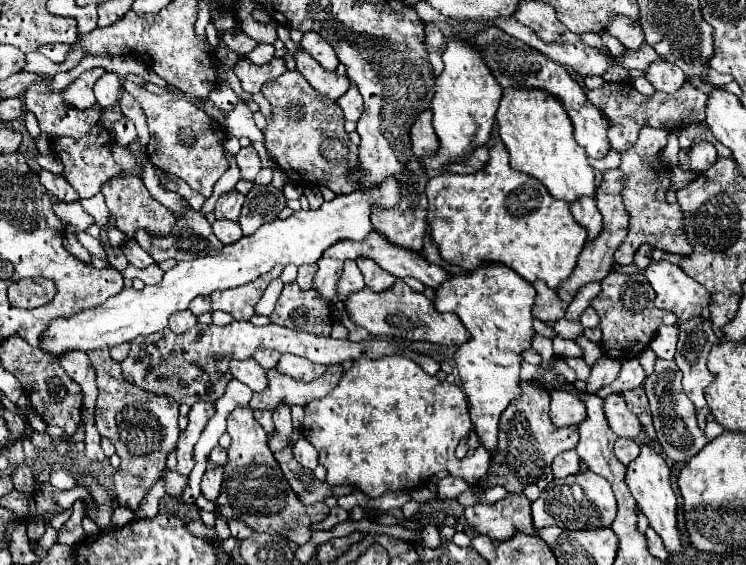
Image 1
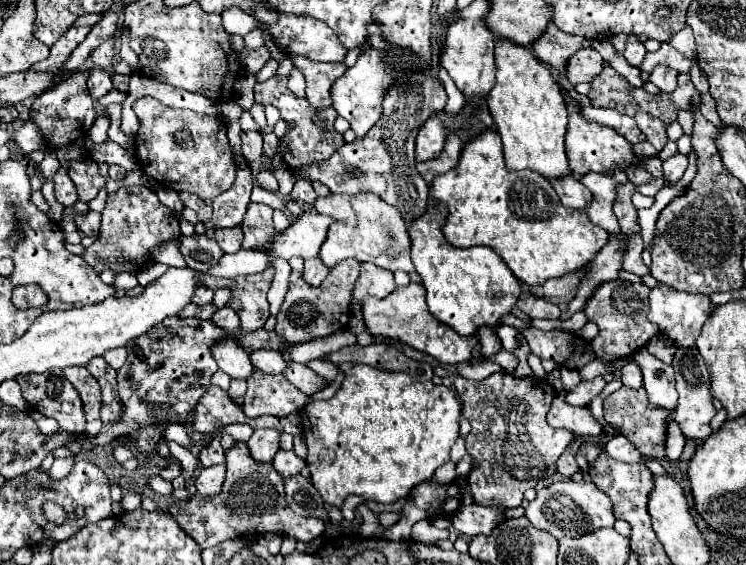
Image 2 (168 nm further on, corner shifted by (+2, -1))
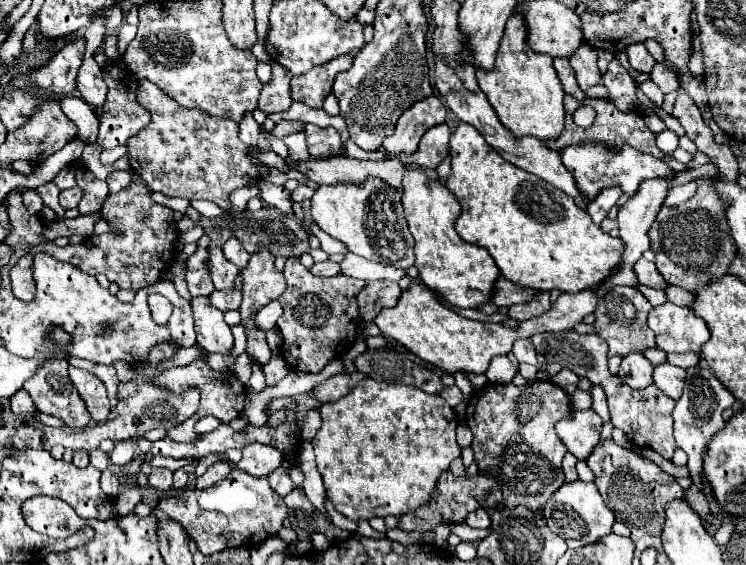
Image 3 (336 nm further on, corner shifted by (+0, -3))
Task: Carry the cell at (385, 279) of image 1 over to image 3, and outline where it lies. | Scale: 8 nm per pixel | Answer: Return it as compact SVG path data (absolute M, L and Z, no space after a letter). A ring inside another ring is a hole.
M369 282L363 292L359 292L359 308L365 322L373 320L383 308L393 308L401 296L401 288L397 282Z

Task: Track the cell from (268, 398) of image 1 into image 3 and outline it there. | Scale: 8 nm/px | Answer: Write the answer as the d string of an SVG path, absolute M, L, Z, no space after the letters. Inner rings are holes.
M289 258L285 262L287 290L279 298L283 308L277 320L277 330L283 336L281 354L289 366L297 372L321 372L327 362L339 358L347 346L351 346L361 330L361 314L357 304L357 294L363 290L365 282L337 274L333 278L317 278L305 268L299 258Z

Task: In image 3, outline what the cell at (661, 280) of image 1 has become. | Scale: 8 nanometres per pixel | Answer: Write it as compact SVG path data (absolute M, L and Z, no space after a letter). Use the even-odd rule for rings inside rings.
M665 302L651 310L649 328L655 332L657 348L665 354L673 352L699 352L701 346L711 338L707 324L693 314L687 306L675 306Z

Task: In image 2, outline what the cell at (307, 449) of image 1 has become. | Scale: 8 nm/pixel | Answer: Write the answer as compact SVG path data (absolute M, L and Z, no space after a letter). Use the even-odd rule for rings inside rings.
M279 450L279 452L275 454L275 458L273 458L273 466L277 468L277 472L279 472L283 478L287 478L287 476L291 476L291 474L301 472L301 470L307 466L307 462L305 462L303 458L299 458L299 456L295 454L295 450Z

